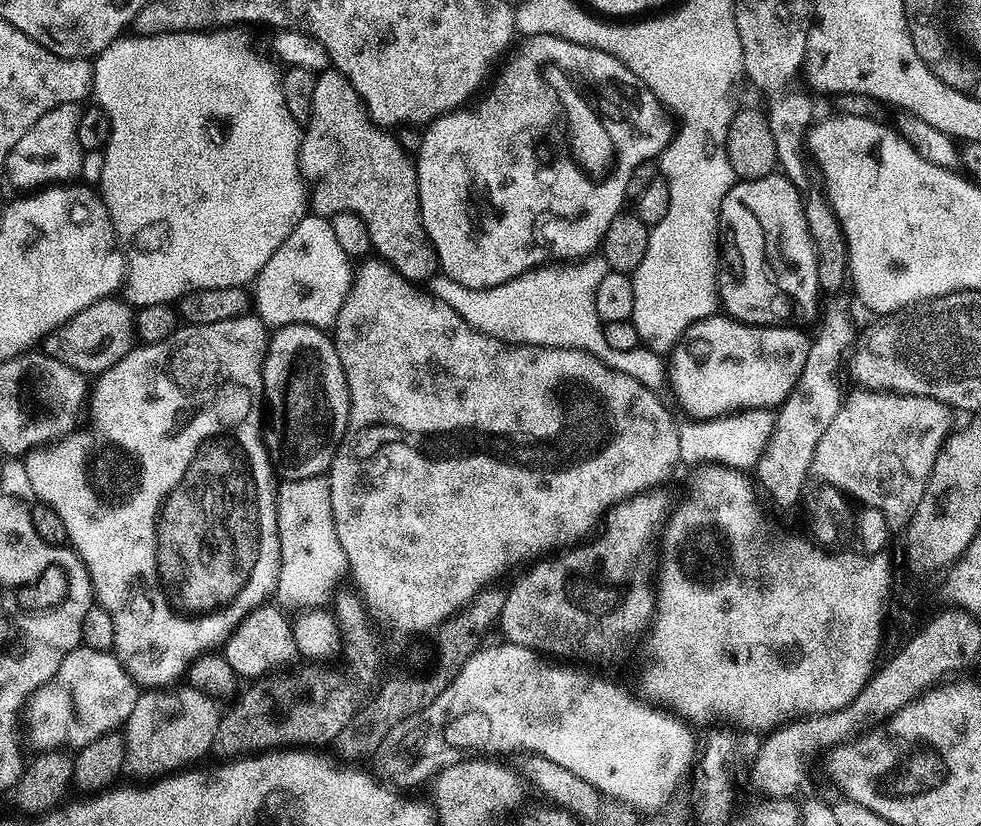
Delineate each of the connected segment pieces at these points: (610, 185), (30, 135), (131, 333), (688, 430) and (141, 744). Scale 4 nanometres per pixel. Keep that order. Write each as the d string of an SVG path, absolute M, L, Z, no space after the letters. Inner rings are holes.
M550 34L530 36L523 42L525 44L520 49L517 47L503 61L504 72L497 74L492 89L477 102L476 108L453 108L452 111L436 117L423 129L424 141L420 144L420 153L415 153L414 156L420 195L418 223L436 252L439 271L463 288L493 288L551 260L574 262L595 253L603 245L610 222L613 222L625 207L623 204L626 204L626 182L630 182L630 174L634 174L638 166L655 161L668 147L674 135L674 120L668 109L627 66L618 62L618 58L602 50L594 50L590 46L575 44L566 38Z
M79 103L60 104L54 110L44 112L22 138L10 150L6 171L8 180L20 190L39 190L49 186L63 186L75 181L84 161L85 145L80 145Z
M109 298L86 306L86 310L71 316L61 328L54 329L42 342L42 351L50 358L58 358L58 362L66 362L66 366L74 370L99 374L132 351L137 340L133 305L120 298Z
M748 408L714 420L690 418L681 421L677 425L680 461L685 465L692 464L691 466L719 463L729 468L753 469L765 450L775 425L775 417L766 408Z
M187 686L141 691L134 702L134 710L130 710L122 725L124 772L137 776L140 779L137 781L152 782L195 765L192 763L204 755L207 757L222 715L222 708L216 704L219 703L208 693Z

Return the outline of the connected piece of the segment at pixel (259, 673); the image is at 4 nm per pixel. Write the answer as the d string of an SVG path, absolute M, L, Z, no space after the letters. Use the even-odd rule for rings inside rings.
M260 605L241 622L222 648L222 655L235 670L237 677L245 680L257 680L287 668L295 659L299 659L297 643L287 613L277 605Z

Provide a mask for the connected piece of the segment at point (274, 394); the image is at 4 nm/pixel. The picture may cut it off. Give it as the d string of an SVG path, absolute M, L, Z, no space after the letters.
M284 324L281 328L275 329L269 335L268 349L264 355L264 398L267 407L272 407L272 424L278 431L284 435L284 445L281 446L280 452L284 457L278 460L278 472L284 480L301 480L302 478L310 478L311 476L322 476L332 467L332 459L336 453L336 447L339 446L341 440L344 439L344 431L348 428L348 411L350 410L350 402L348 401L348 387L346 386L346 378L344 371L340 365L340 359L336 353L336 346L333 337L329 335L323 327L316 327L308 324Z

